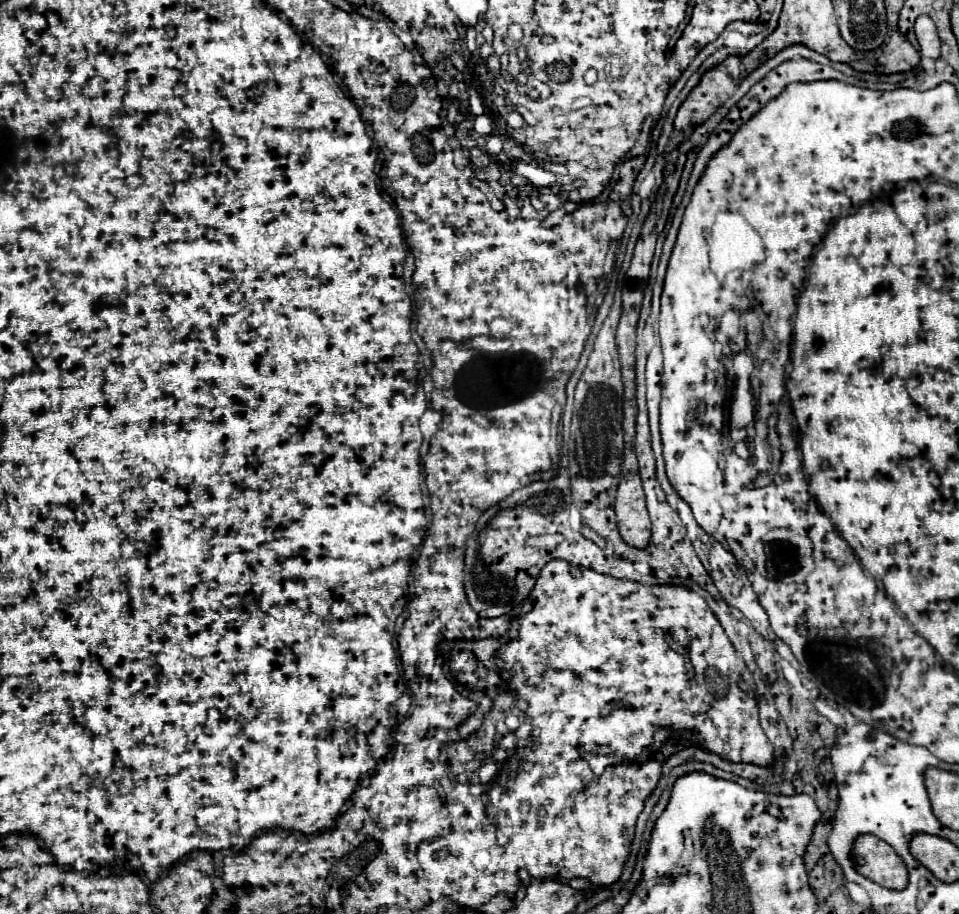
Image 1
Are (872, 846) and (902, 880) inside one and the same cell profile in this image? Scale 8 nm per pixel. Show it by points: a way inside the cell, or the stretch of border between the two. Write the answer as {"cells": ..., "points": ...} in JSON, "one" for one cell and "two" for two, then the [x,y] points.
{"cells":"one","points":[[887,868]]}

